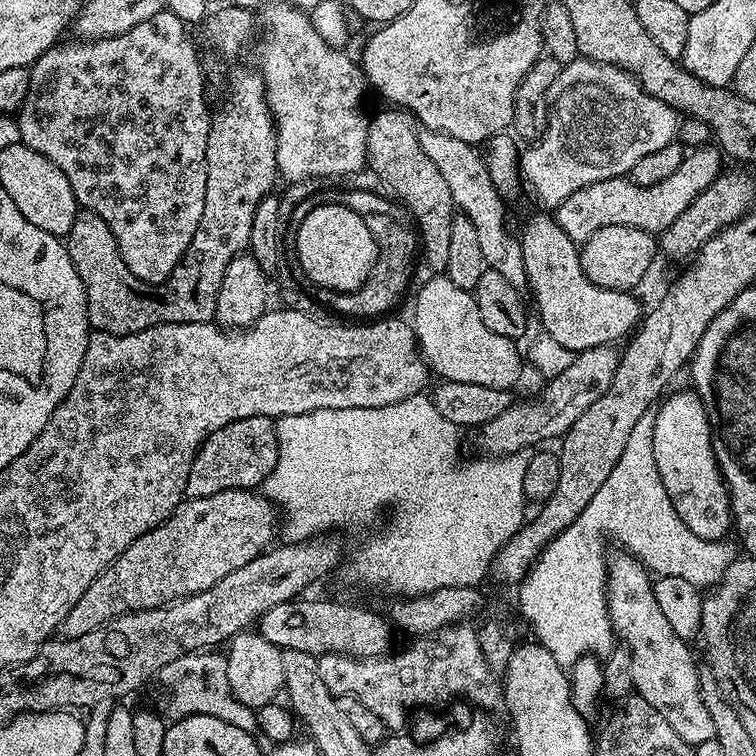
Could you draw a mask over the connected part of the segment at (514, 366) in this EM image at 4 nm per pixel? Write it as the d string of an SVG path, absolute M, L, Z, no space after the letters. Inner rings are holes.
M432 274L428 281L420 288L420 293L416 296L416 320L414 319L414 333L416 343L420 349L420 355L428 364L429 369L433 373L440 375L441 381L449 380L450 382L474 382L474 386L494 386L495 388L515 389L515 384L520 380L520 356L522 360L522 352L519 352L517 341L510 338L502 338L502 334L494 334L494 330L489 330L482 322L482 317L478 314L478 302L472 292L462 290L458 286L454 286L454 282L450 282L447 274Z

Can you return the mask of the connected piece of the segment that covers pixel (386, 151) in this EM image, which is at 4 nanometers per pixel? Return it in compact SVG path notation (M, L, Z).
M386 108L386 111L374 115L368 121L366 134L367 167L386 185L387 191L404 199L410 215L416 219L415 231L418 244L422 249L422 260L433 264L433 269L443 269L446 258L450 258L450 226L454 215L454 205L450 198L450 189L442 179L438 166L430 162L426 150L418 142L417 129L412 128L413 121L403 109Z

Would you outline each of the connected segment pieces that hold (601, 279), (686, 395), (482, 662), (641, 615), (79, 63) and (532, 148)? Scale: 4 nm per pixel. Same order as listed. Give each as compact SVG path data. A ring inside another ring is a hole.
M602 226L602 230L594 230L594 234L579 245L578 251L584 276L594 282L594 286L632 292L643 282L644 275L658 257L658 240L653 233L634 230L630 226Z
M687 391L665 395L655 409L654 463L658 465L658 474L662 474L662 486L666 486L674 510L678 510L678 518L682 518L698 538L723 540L734 524L732 500L728 497L724 475L716 464L712 428L704 404L695 391Z
M461 622L421 635L413 639L416 641L409 648L387 656L358 658L327 652L318 659L318 674L322 674L322 682L326 682L326 690L330 690L332 696L349 696L351 700L362 702L370 714L382 718L388 730L403 729L400 727L409 723L411 708L432 710L435 704L444 704L447 700L467 702L485 714L503 713L504 685L501 677L490 670L482 646L478 646L476 628L470 625Z
M616 550L607 557L608 617L613 633L622 639L623 647L628 648L633 660L633 682L635 695L646 698L670 727L687 744L714 740L714 721L710 719L710 710L702 702L700 693L700 668L692 657L689 641L678 638L670 622L658 607L658 598L652 589L654 580L647 568L630 552Z
M165 10L154 14L154 18L146 18L146 22L138 22L138 26L134 26L134 30L126 30L126 34L118 34L110 38L102 38L101 40L86 40L83 42L75 42L76 44L57 43L50 50L46 50L36 63L30 68L30 90L26 96L26 102L20 108L18 113L18 123L20 126L20 139L26 146L30 146L30 150L38 150L38 154L42 154L46 158L50 158L50 162L54 162L54 166L58 166L58 170L62 170L62 174L66 174L66 178L70 182L70 190L74 190L76 195L76 203L81 209L98 214L98 218L102 218L102 222L106 222L106 226L110 230L110 234L114 234L116 239L116 248L120 251L122 262L126 262L126 266L130 270L130 274L134 274L134 278L138 278L147 284L161 284L166 282L166 278L174 270L174 266L178 266L178 262L182 258L182 254L186 250L186 246L190 246L190 238L194 238L194 230L198 230L198 222L202 222L202 206L206 206L206 142L208 135L212 129L212 116L210 108L208 112L208 100L204 97L206 91L205 69L202 67L202 57L196 53L196 48L192 45L192 40L188 37L190 31L189 25L186 24L181 17L172 10Z
M577 58L561 67L560 73L556 75L554 82L550 86L548 91L548 121L546 122L546 130L540 140L529 143L521 151L520 175L526 188L529 188L542 203L555 206L561 204L566 198L570 198L570 194L574 194L574 190L582 190L584 186L590 186L594 182L606 182L610 178L627 177L631 173L632 167L641 158L646 158L646 154L654 154L654 150L662 150L662 146L673 143L677 139L681 123L681 117L674 109L666 106L666 102L658 102L658 98L646 94L644 87L629 72L623 72L622 69L615 68L612 64L598 64L593 60Z

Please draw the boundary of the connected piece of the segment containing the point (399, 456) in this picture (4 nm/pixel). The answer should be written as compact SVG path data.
M427 395L411 396L402 402L394 402L390 406L378 406L377 408L351 408L350 410L314 410L310 414L298 414L297 416L282 416L276 420L276 433L278 434L278 462L274 470L264 479L262 495L265 496L282 513L282 528L284 524L283 539L288 542L310 540L321 534L335 533L335 528L348 528L351 524L368 524L376 520L389 508L392 513L384 524L381 532L376 532L364 548L356 552L352 560L352 576L360 584L368 588L385 588L388 592L396 592L397 597L411 598L413 596L425 596L434 590L462 586L471 588L479 585L480 579L490 572L493 558L498 554L502 545L522 527L524 516L524 464L512 458L479 458L480 460L468 460L465 464L456 461L456 455L460 452L461 429L456 425L446 422L442 414L438 414L435 404Z

